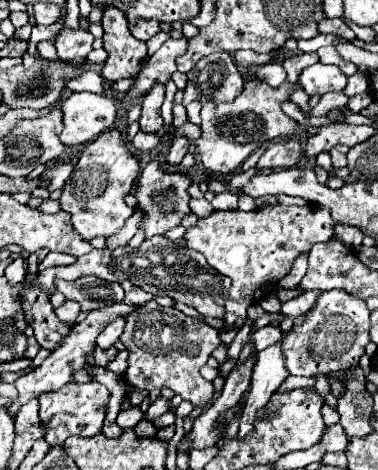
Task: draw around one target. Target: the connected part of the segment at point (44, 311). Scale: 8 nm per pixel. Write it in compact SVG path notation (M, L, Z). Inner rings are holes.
M29 288L29 292L25 292L25 308L29 308L29 324L43 348L53 350L65 336L69 336L71 328L57 320L49 298L43 292L37 292L37 288Z

